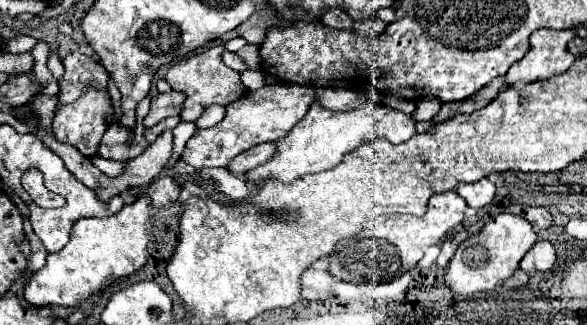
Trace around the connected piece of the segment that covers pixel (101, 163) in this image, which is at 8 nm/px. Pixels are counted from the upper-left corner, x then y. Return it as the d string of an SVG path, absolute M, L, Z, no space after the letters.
M94 156L92 158L92 162L94 162L94 166L96 168L100 168L104 174L108 174L108 176L120 176L120 172L122 170L126 170L126 162L114 162L114 160L104 160L104 158L100 158L100 156Z

